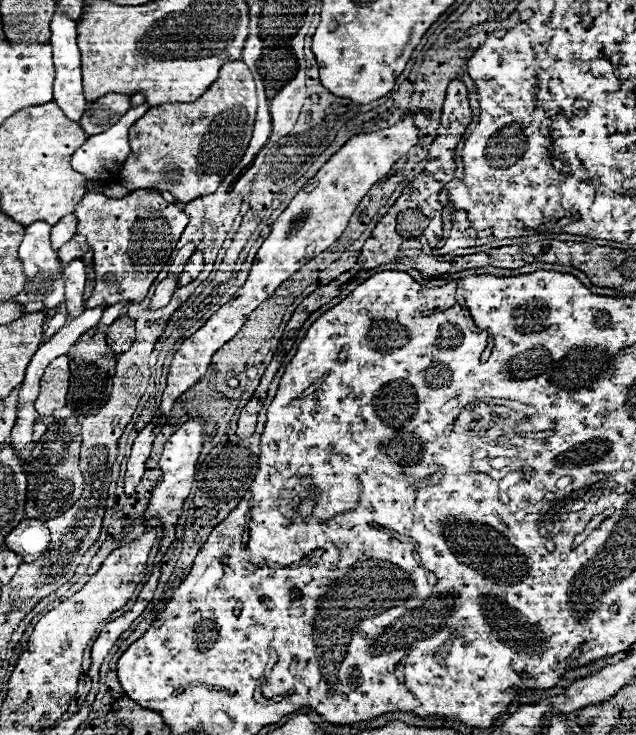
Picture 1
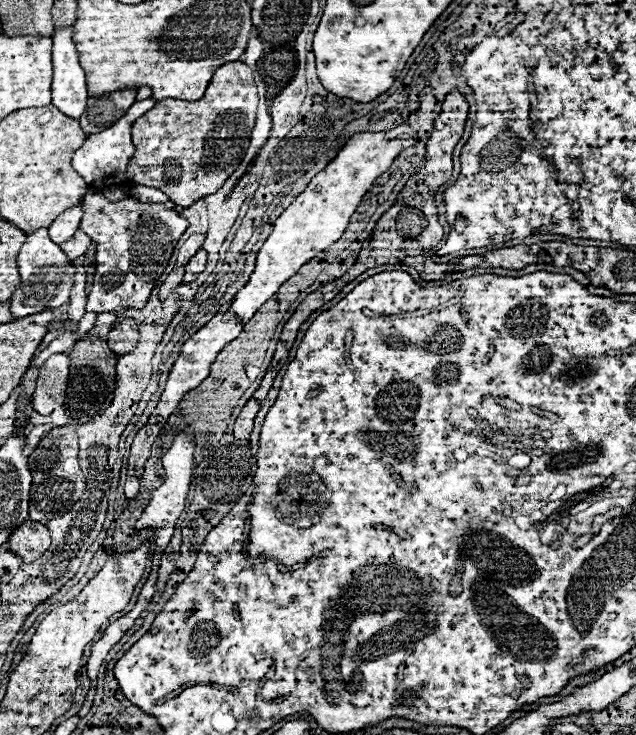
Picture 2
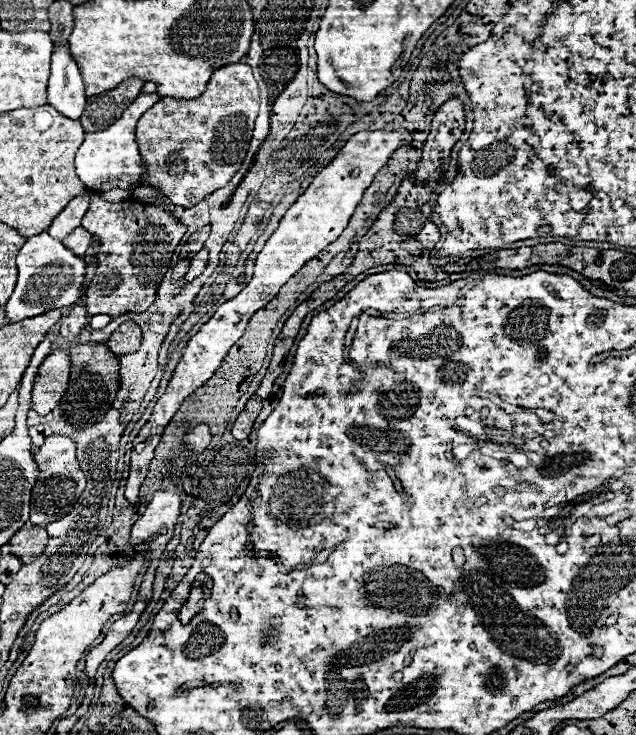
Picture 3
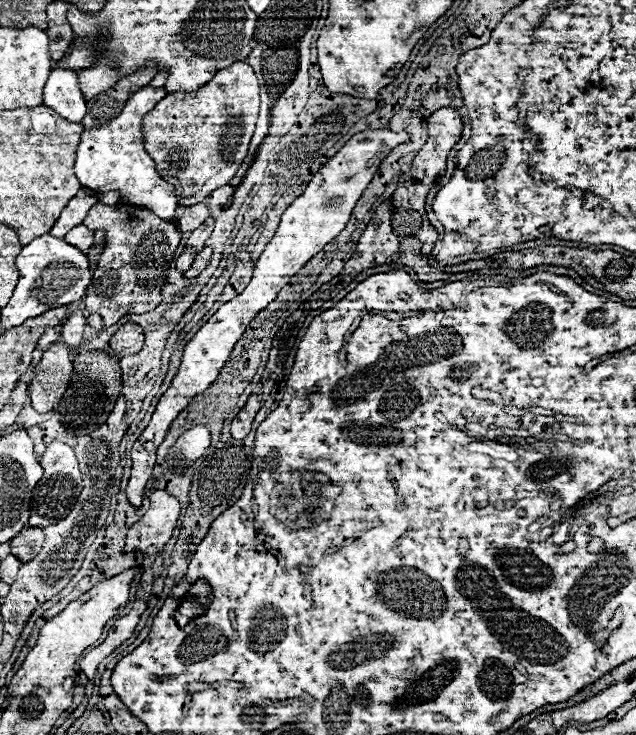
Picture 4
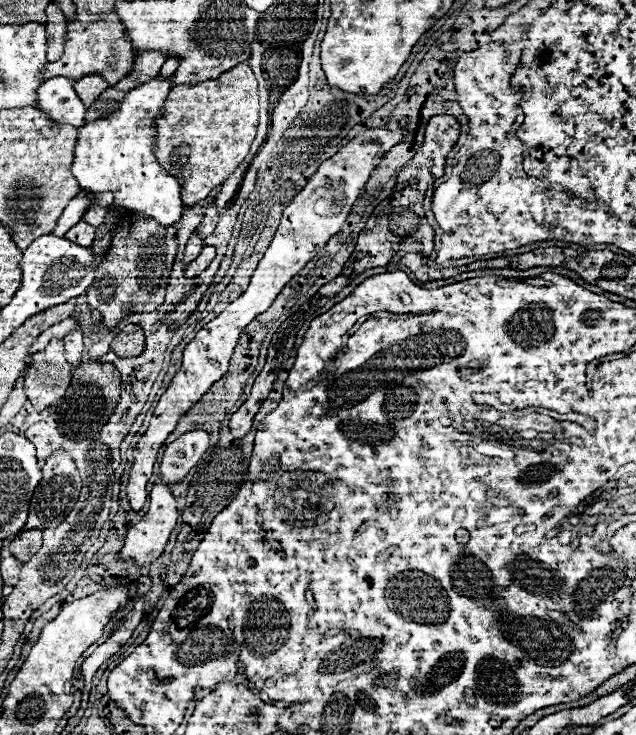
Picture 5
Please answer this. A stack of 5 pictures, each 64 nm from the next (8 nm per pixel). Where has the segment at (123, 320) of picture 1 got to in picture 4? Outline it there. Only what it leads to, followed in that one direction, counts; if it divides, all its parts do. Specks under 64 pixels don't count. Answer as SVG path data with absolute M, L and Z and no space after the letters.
M128 322L120 326L114 336L110 338L110 348L116 356L128 356L140 352L144 346L144 332L140 330L138 324Z

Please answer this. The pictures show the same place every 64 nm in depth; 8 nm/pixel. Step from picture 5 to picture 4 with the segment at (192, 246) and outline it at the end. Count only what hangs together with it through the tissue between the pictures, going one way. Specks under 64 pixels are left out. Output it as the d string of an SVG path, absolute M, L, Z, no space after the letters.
M186 248L186 250L184 250L184 254L180 254L180 258L176 260L176 270L178 270L180 274L184 274L184 272L192 266L194 256L196 256L196 252L194 252L194 250L190 250L190 248Z

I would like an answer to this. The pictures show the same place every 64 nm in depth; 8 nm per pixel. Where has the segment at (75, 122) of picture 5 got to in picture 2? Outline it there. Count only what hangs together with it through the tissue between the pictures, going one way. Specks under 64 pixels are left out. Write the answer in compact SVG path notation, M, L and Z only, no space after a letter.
M72 26L70 28L56 28L54 30L54 50L52 50L52 64L54 64L54 80L52 80L52 104L66 114L68 118L80 118L86 110L86 84L84 84L84 70L78 62L78 52L72 40Z

